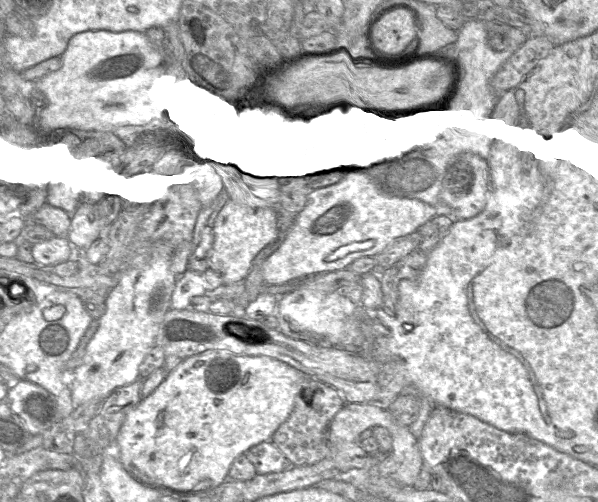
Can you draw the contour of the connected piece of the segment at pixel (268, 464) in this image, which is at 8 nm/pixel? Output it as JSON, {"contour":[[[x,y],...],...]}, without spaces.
{"contour":[[[272,440],[255,445],[245,454],[253,463],[257,475],[278,473],[293,466]]]}

